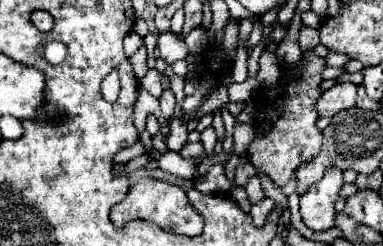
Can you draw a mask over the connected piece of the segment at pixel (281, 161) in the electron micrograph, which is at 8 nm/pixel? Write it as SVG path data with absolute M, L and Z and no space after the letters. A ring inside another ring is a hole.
M306 49L302 53L300 63L294 69L282 69L280 81L272 89L258 89L254 93L254 107L258 111L256 123L260 123L260 133L256 133L254 141L248 147L250 163L264 175L268 175L278 187L284 187L296 169L312 161L322 147L322 131L316 127L318 111L316 101L324 93L320 87L322 71L326 69L326 59L312 53L314 49Z

